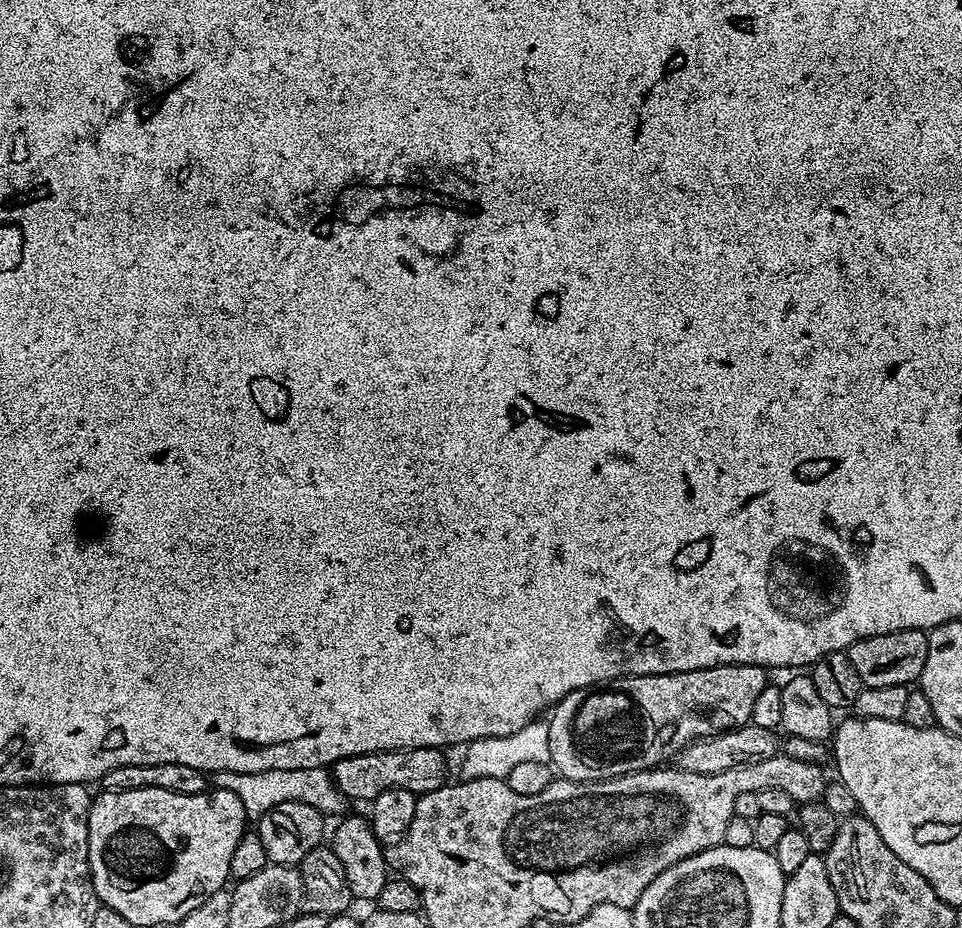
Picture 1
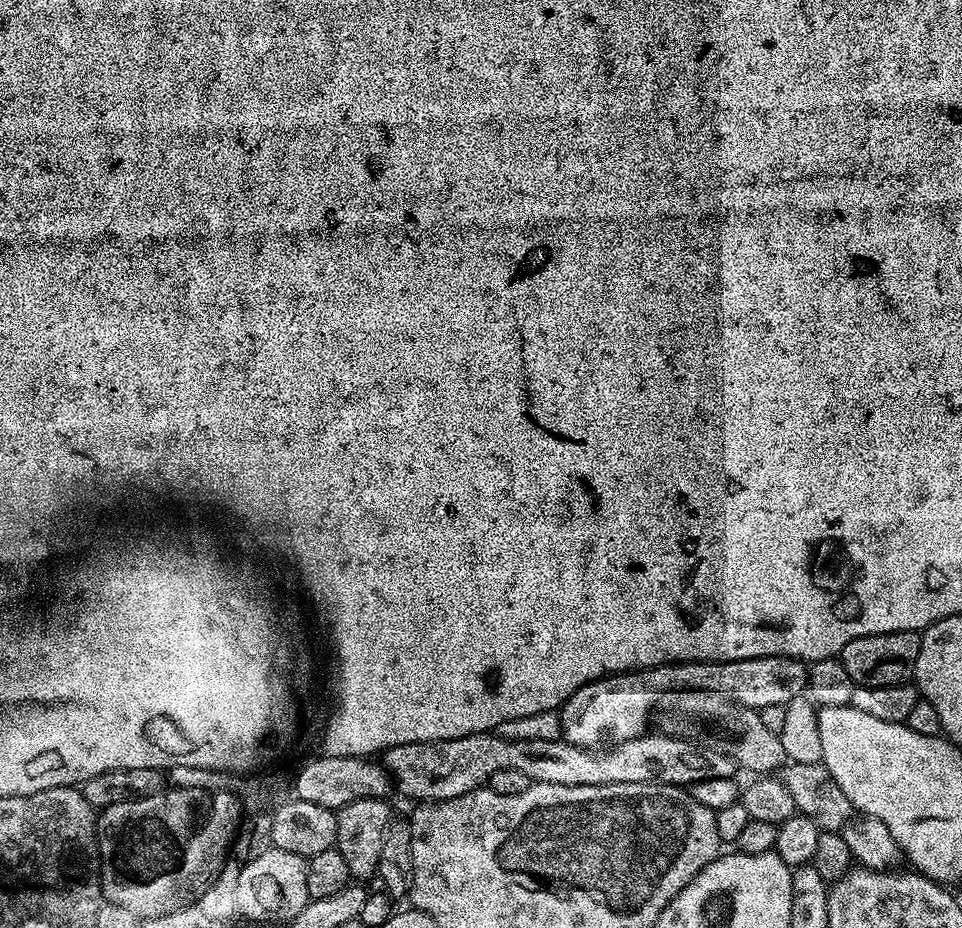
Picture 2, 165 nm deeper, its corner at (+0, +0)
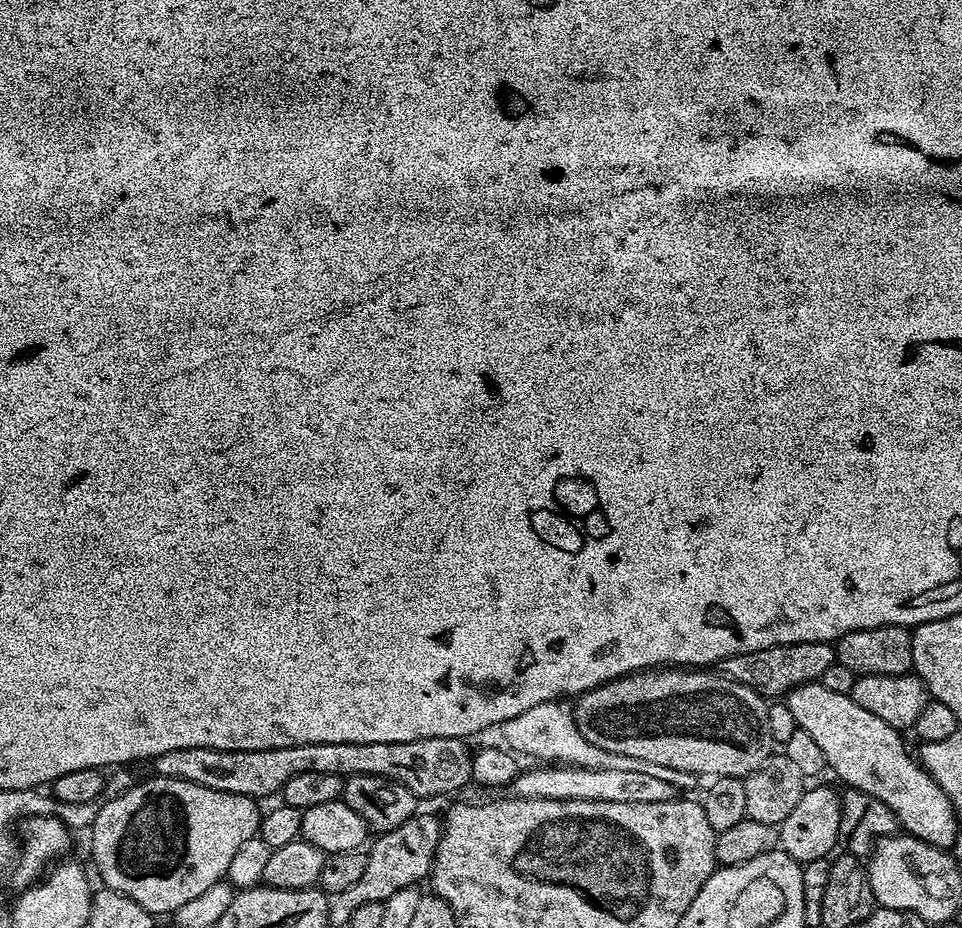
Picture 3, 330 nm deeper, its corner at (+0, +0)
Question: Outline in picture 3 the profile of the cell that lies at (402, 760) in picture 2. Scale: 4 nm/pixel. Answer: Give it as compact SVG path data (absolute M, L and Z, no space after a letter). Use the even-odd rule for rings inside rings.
M459 736L454 738L422 738L414 742L402 742L401 744L387 744L386 742L314 742L313 744L303 744L302 746L286 746L285 748L271 748L270 750L214 750L213 748L187 748L186 750L170 750L166 754L157 756L151 761L151 771L157 776L165 776L166 778L178 778L186 782L194 782L198 786L206 786L210 790L222 790L226 794L242 794L253 798L261 798L260 796L272 796L279 793L285 786L286 782L290 782L290 778L294 778L297 774L334 774L341 778L349 776L357 776L358 774L374 774L382 778L390 778L394 782L398 782L402 786L406 786L406 790L410 790L418 798L424 796L444 796L447 792L456 792L459 788L469 787L472 778L472 753L471 747L467 748L465 741Z

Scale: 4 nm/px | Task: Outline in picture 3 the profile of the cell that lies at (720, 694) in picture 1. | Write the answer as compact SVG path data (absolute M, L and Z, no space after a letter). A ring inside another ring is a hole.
M802 642L801 644L779 644L766 650L732 656L729 660L723 661L722 672L731 680L750 686L765 698L780 698L791 692L793 688L818 682L822 678L822 673L835 663L836 649L831 643Z

